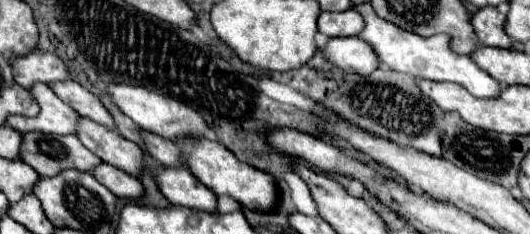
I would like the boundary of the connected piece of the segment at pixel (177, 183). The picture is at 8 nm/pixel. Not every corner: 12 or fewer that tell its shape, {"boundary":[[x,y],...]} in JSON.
{"boundary":[[159,168],[155,180],[173,206],[217,214],[217,196],[187,168]]}

